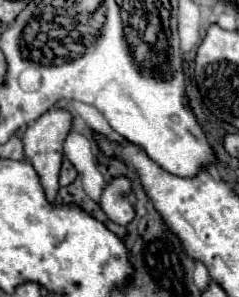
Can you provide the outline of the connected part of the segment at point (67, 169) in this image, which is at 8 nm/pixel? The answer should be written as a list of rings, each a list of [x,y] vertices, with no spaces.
[[[63,159],[63,167],[61,167],[61,179],[59,179],[59,185],[69,185],[69,183],[73,183],[75,181],[75,177],[77,177],[77,171],[75,171],[75,167],[69,163],[69,159]]]

